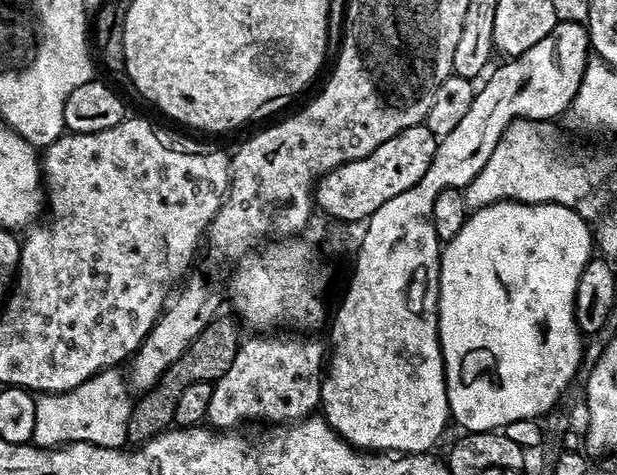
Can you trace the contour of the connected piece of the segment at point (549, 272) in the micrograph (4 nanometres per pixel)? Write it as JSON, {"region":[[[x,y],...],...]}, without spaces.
{"region":[[[501,200],[492,206],[471,211],[460,234],[445,241],[438,261],[438,337],[442,347],[442,361],[446,371],[446,393],[453,423],[458,423],[466,432],[492,432],[517,420],[538,420],[553,411],[561,396],[573,385],[574,375],[582,360],[583,333],[578,330],[574,317],[576,286],[584,266],[592,258],[596,241],[591,225],[574,208],[559,204],[521,204],[519,200]]]}

